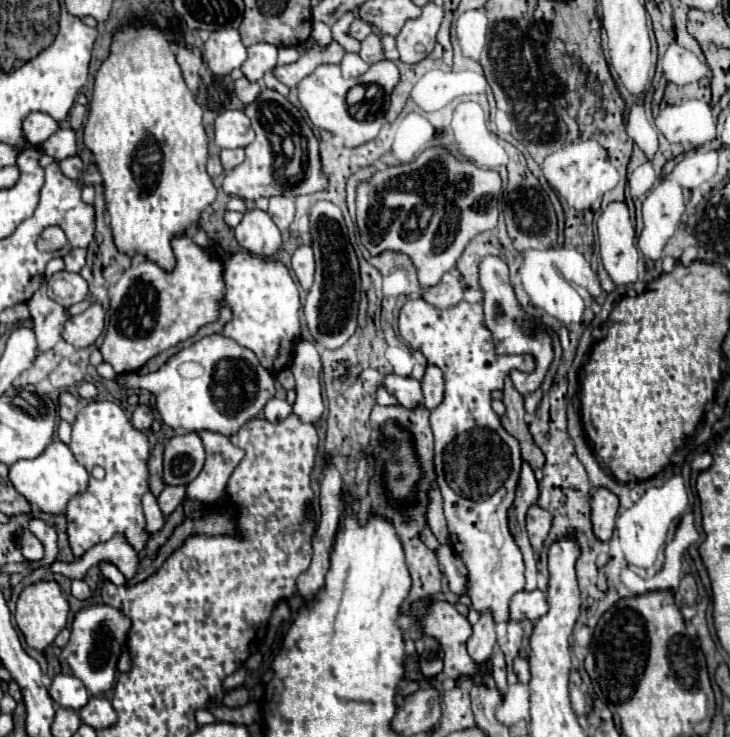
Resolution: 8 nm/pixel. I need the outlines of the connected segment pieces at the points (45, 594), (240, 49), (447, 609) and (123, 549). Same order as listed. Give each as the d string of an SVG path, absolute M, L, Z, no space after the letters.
M37 581L33 585L27 585L21 591L21 595L17 599L15 621L17 621L17 627L21 629L27 645L37 651L43 651L45 647L49 647L53 643L57 633L66 626L69 611L69 602L65 599L57 581Z
M237 29L213 31L205 41L205 59L215 75L229 75L247 59L247 49L241 43Z
M419 599L415 603L411 603L411 615L415 617L415 621L419 623L421 631L425 637L431 637L435 639L441 649L443 649L443 670L441 675L437 675L439 681L451 677L451 679L459 679L461 675L479 675L479 677L489 677L491 675L491 669L489 667L477 667L473 663L473 659L469 657L467 653L467 647L465 647L465 641L469 639L471 635L471 625L469 621L457 611L455 605L447 603L447 601L437 601L437 599L431 599L431 601L425 601L425 599Z
M115 535L115 539L109 539L107 543L97 543L95 547L91 547L91 551L87 551L75 563L55 561L51 565L51 571L67 575L71 579L83 579L89 567L99 565L105 559L113 561L125 575L125 579L131 579L139 567L139 553L135 551L135 547L131 547L131 543L127 543L127 539L123 539L121 535Z

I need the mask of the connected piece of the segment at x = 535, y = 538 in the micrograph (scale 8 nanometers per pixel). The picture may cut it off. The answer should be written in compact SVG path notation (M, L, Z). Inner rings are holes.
M533 505L527 511L527 533L533 549L539 553L543 549L543 543L547 539L547 533L551 529L551 513Z

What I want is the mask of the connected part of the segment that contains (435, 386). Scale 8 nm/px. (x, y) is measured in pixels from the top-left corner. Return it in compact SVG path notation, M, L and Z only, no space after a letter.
M427 365L423 381L421 381L421 389L423 389L423 405L429 411L433 411L443 401L443 393L445 393L443 373L441 373L439 367Z

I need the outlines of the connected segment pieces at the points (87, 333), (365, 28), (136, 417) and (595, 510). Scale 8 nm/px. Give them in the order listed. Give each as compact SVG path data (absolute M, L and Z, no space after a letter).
M93 303L83 313L67 319L63 339L77 349L89 347L103 333L103 327L105 327L105 311L99 303Z
M355 19L353 25L349 27L349 35L353 35L353 37L359 39L359 41L363 41L369 33L371 33L371 25L365 23L363 19Z
M139 405L139 407L135 409L133 417L131 417L131 423L133 423L133 427L139 429L139 431L149 431L149 427L151 427L151 423L153 423L153 413L151 413L151 409L149 409L147 405Z
M597 489L593 493L593 499L591 499L591 525L593 525L593 531L595 531L595 539L599 539L599 541L611 539L617 507L619 507L619 499L611 491Z

